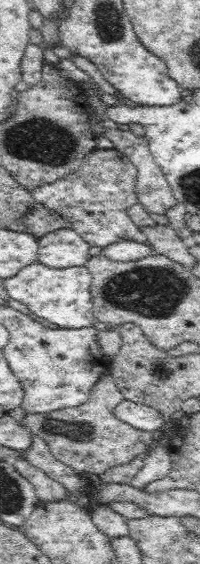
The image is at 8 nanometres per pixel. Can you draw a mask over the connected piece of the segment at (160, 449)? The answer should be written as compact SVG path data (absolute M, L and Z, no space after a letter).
M158 446L156 449L153 449L144 458L142 467L132 477L132 481L129 481L128 485L140 489L144 488L150 481L162 479L172 466L170 456L172 456L172 453L168 446Z

